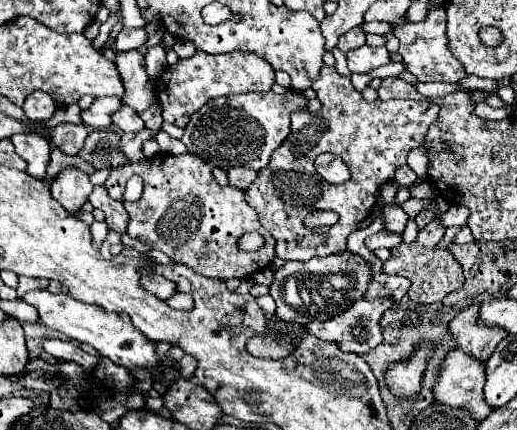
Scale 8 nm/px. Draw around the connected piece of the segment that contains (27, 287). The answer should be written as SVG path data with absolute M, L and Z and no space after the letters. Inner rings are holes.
M20 277L20 285L18 285L18 299L24 297L26 291L34 291L34 289L46 289L48 281L46 279L34 279L34 277Z

